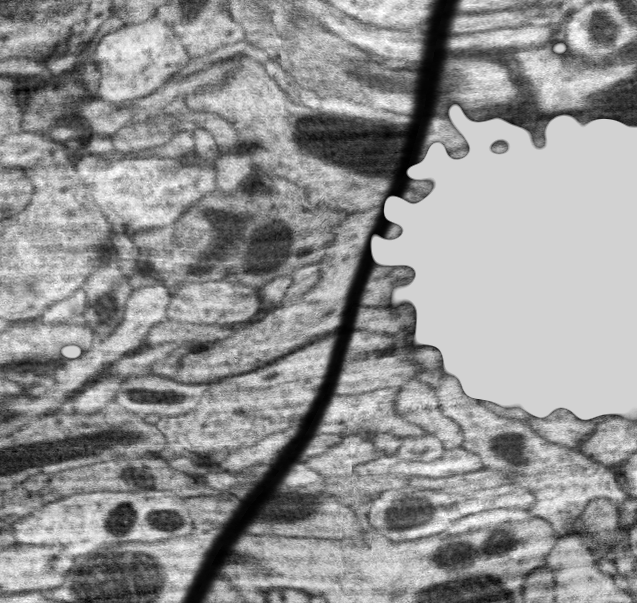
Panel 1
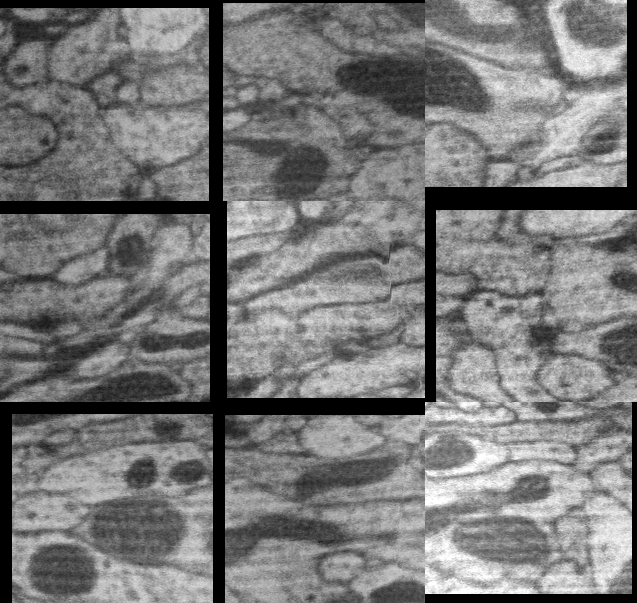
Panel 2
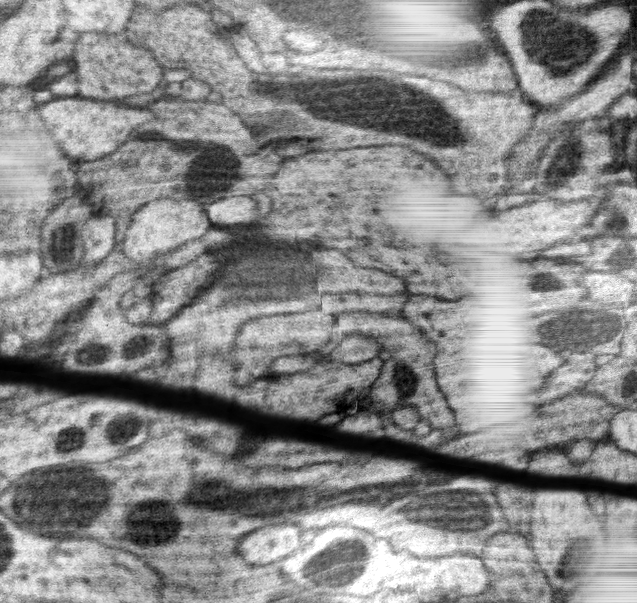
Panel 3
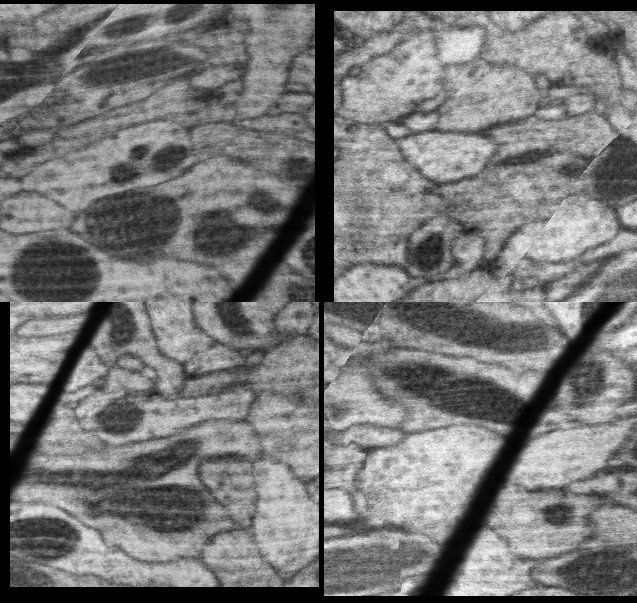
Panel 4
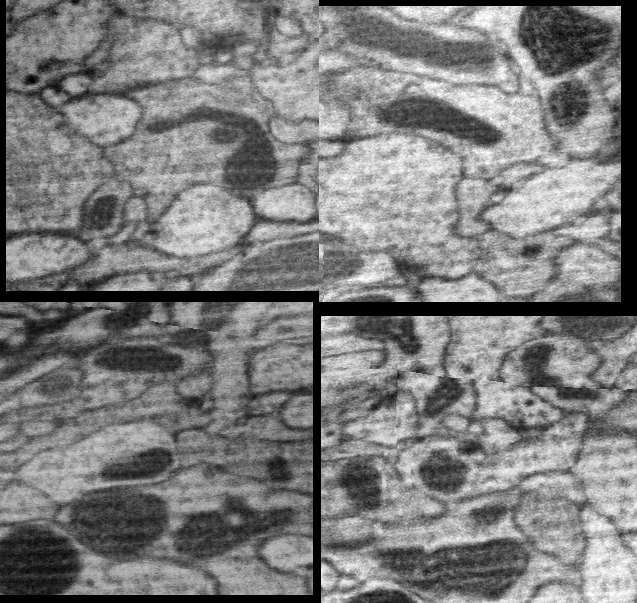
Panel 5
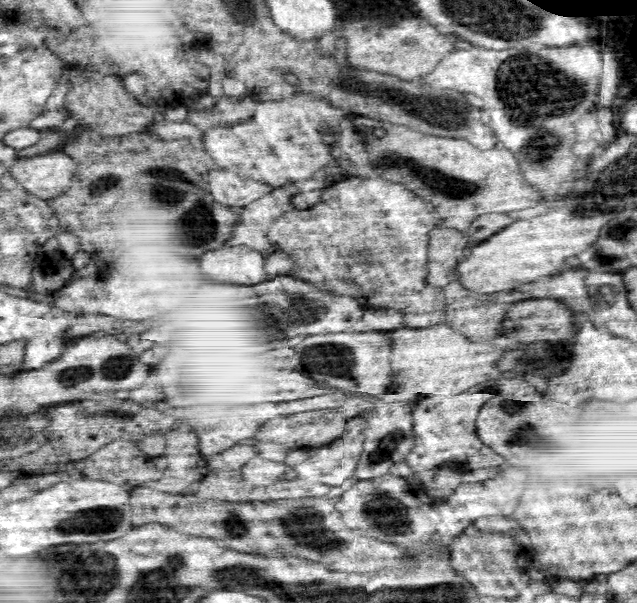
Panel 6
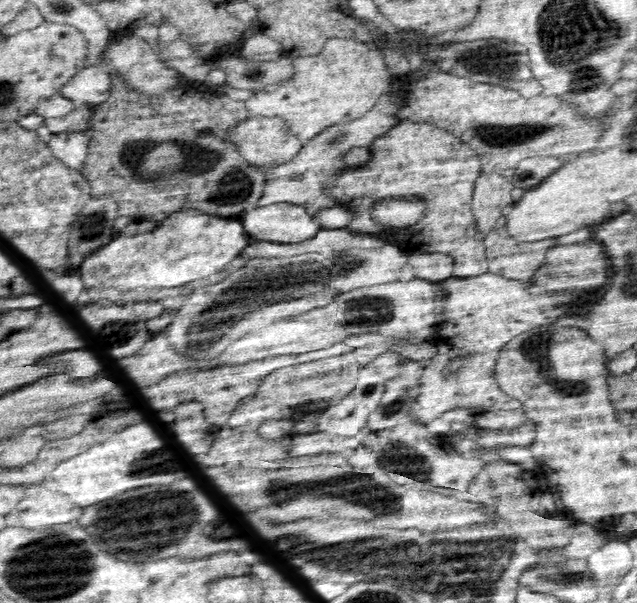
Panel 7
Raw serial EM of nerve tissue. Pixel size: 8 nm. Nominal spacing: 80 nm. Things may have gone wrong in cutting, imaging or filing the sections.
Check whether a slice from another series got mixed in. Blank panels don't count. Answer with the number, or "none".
none

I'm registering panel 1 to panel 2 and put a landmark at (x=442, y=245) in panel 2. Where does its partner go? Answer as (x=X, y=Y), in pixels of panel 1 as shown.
(x=382, y=282)

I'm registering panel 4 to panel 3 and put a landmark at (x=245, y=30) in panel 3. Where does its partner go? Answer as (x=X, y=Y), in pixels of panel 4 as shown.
(x=622, y=37)

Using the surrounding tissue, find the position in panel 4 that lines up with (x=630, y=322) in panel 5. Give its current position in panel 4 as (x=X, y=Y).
(x=636, y=576)

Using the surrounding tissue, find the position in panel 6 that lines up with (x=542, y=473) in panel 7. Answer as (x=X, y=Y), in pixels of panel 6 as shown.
(x=523, y=531)

